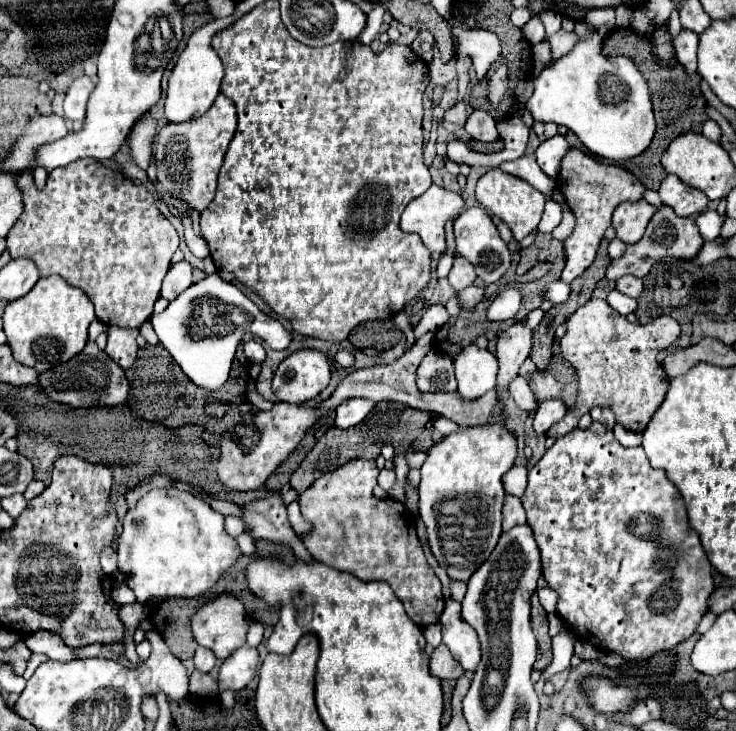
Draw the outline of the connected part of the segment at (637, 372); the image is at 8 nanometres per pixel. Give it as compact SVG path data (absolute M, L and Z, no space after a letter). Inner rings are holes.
M591 298L581 308L577 308L565 320L565 336L561 338L563 358L575 368L579 392L575 406L567 410L563 420L559 420L547 436L559 438L573 428L583 414L593 406L611 408L621 422L631 432L643 432L655 414L655 410L665 400L669 388L669 376L657 362L657 354L669 348L679 338L679 324L671 316L660 316L645 325L631 324L625 316L615 312L607 300Z

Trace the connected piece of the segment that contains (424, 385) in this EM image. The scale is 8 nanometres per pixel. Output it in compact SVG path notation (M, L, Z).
M429 352L417 368L417 388L419 388L419 392L453 392L453 390L457 390L451 358L441 356L439 352Z

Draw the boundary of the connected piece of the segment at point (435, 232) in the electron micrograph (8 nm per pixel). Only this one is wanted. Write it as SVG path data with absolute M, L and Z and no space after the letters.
M433 184L425 194L407 204L401 216L401 228L405 228L407 234L419 234L433 254L441 254L445 250L445 224L461 210L461 194Z

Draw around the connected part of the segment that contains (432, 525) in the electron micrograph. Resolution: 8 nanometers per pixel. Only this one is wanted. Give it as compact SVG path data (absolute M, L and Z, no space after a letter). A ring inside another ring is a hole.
M501 424L483 428L463 428L461 432L449 434L445 440L433 444L427 452L427 460L421 466L421 484L419 484L419 516L427 528L427 540L431 554L437 564L445 568L451 580L467 582L473 572L489 558L499 536L501 536L501 506L505 490L501 484L503 474L513 466L517 456L515 436Z

